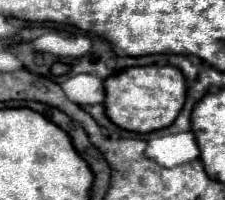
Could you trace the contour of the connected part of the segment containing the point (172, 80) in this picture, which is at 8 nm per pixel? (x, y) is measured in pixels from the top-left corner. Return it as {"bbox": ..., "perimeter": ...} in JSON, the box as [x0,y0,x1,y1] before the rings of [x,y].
{"bbox":[104,65,186,135],"perimeter":[[[172,65],[156,67],[128,67],[116,75],[110,75],[104,81],[106,87],[106,115],[116,123],[118,127],[126,131],[134,131],[140,135],[170,127],[178,113],[184,107],[186,101],[186,81],[180,69]]]}

